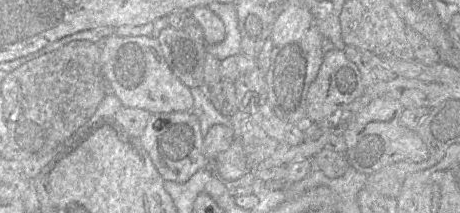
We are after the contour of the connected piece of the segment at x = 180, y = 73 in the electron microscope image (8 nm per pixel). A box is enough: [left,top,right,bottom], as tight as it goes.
[158,25,206,88]

